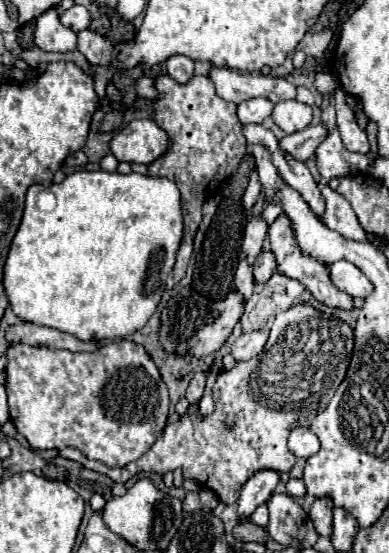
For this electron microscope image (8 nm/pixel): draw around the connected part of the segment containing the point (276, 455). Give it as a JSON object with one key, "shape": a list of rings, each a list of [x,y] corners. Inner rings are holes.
{"shape":[[[294,305],[274,317],[274,325],[270,329],[268,341],[264,345],[264,351],[248,361],[236,363],[230,371],[220,371],[218,379],[212,387],[212,399],[214,399],[214,411],[210,415],[200,415],[198,405],[190,405],[188,411],[176,421],[168,423],[162,431],[162,435],[156,439],[152,449],[144,453],[138,461],[132,461],[124,467],[108,467],[100,461],[88,459],[84,453],[80,453],[74,447],[66,447],[60,451],[62,457],[82,463],[86,469],[98,471],[108,475],[116,483],[126,483],[130,477],[134,477],[140,471],[150,471],[156,475],[166,475],[168,471],[182,469],[184,479],[196,479],[202,487],[212,489],[222,503],[236,503],[240,497],[242,485],[258,471],[272,469],[272,471],[290,471],[296,463],[294,453],[286,447],[288,433],[292,427],[308,427],[312,419],[328,405],[332,399],[336,387],[342,383],[348,363],[352,357],[352,327],[336,317],[328,317],[320,311],[316,311],[310,305]]]}

